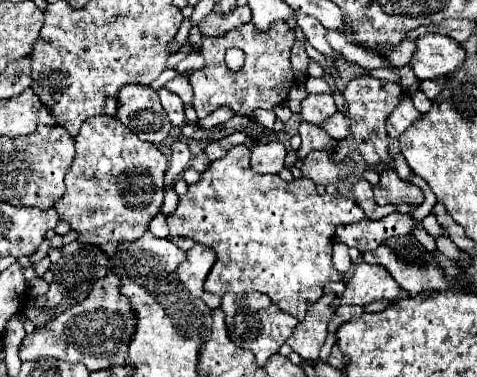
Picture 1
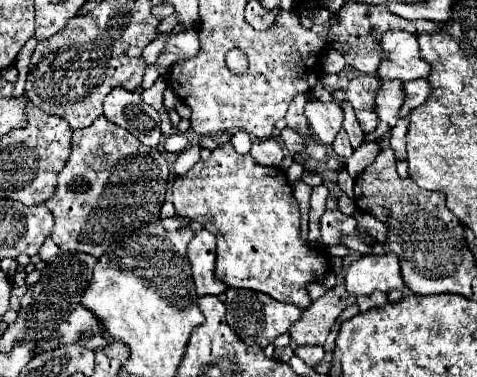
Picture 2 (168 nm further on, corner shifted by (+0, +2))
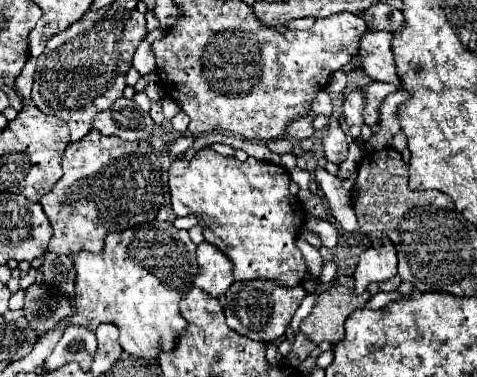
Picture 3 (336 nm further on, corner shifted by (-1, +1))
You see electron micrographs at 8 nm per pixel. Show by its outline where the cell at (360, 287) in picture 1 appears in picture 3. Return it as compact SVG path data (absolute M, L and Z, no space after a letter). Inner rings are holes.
M386 238L380 248L368 248L360 254L360 262L354 272L356 280L356 292L362 294L370 282L384 282L392 276L396 276L396 250L394 244Z

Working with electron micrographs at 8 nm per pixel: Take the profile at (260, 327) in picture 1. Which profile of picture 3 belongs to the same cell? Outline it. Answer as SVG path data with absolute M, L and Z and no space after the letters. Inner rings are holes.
M250 280L250 282L234 282L226 292L226 324L238 334L252 340L276 340L284 334L288 322L292 320L296 308L300 306L306 290L302 284L282 286L274 280Z

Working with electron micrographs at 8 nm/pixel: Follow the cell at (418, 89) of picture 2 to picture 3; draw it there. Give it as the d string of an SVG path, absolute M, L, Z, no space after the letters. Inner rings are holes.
M396 90L394 94L388 94L382 100L382 104L378 108L380 122L378 122L376 132L372 134L372 138L366 142L366 152L370 152L370 150L382 150L382 146L390 146L392 136L400 130L400 122L396 118L396 108L398 108L398 104L406 102L406 98L408 96L404 94L404 90Z

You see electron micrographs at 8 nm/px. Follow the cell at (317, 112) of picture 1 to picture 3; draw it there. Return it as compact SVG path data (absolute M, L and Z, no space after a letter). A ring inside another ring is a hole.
M330 118L330 124L324 136L324 154L326 154L326 160L334 164L344 162L348 156L348 140L336 118Z

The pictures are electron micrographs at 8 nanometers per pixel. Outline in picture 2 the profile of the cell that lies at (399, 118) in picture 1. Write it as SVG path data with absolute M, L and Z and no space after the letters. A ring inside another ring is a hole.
M385 81L381 85L381 93L377 95L379 127L377 127L377 133L373 133L373 137L371 137L373 141L375 141L375 137L381 137L395 127L403 103L405 103L403 83L401 81Z

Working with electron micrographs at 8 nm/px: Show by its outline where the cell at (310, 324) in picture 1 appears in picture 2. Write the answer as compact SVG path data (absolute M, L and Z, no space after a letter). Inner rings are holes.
M337 285L329 289L323 297L313 301L301 315L299 321L295 321L289 329L291 339L303 347L303 345L323 345L335 319L341 315L341 311L355 303L355 297L345 293L345 287Z

